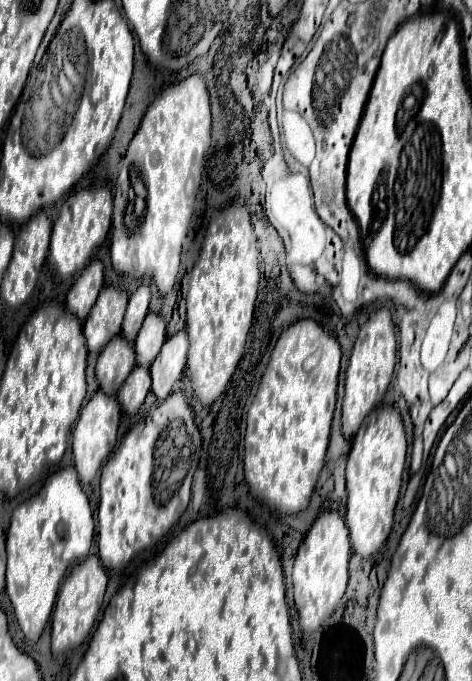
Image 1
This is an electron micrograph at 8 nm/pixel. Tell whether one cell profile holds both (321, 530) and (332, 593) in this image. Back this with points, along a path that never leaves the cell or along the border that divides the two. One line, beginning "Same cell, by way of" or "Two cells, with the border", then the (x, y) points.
Same cell, by way of (311, 566)

